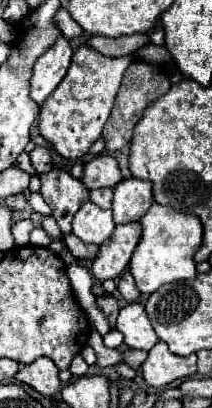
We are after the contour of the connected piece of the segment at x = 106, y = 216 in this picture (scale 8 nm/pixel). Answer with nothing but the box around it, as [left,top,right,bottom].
[72,199,116,245]

